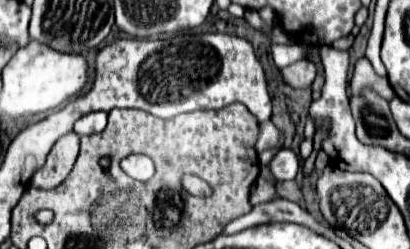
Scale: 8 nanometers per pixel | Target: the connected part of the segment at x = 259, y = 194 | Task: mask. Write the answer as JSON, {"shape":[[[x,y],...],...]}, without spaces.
{"shape":[[[258,177],[258,181],[256,181],[254,187],[252,187],[250,203],[252,203],[252,205],[258,205],[258,203],[264,203],[264,201],[274,199],[274,195],[276,195],[276,185],[274,185],[274,181],[268,181],[268,179]]]}

